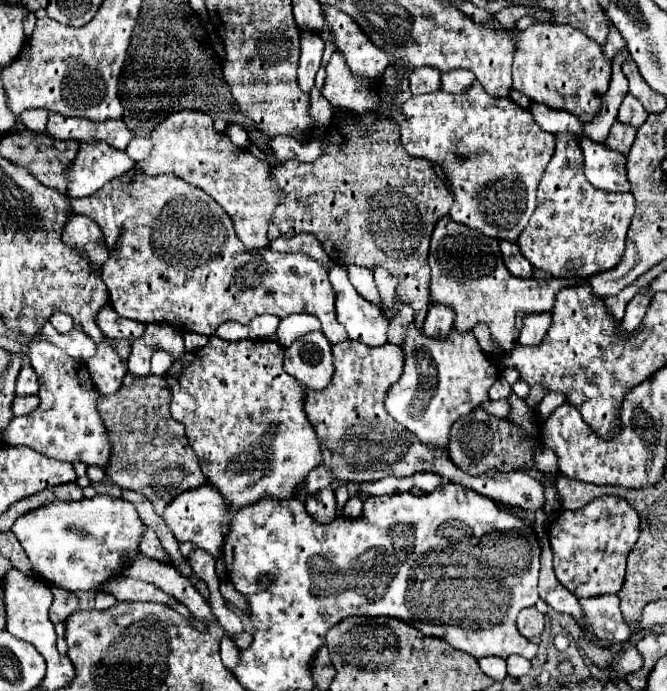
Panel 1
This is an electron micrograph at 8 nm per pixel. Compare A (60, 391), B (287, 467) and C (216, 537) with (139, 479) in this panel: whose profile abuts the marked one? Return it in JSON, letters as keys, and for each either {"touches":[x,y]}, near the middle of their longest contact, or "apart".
{"A":{"touches":[105,430]},"B":{"touches":[184,431]},"C":{"touches":[179,494]}}

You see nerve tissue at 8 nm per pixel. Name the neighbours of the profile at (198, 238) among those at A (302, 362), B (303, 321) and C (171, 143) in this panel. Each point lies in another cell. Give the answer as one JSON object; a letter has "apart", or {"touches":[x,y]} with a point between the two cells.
{"A":{"touches":[325,335]},"B":{"touches":[304,313]},"C":{"touches":[211,198]}}

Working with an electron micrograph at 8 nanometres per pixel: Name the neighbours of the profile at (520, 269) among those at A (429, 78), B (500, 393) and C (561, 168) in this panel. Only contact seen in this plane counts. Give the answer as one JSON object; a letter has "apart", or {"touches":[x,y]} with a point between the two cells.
{"A":"apart","B":"apart","C":{"touches":[524,256]}}

